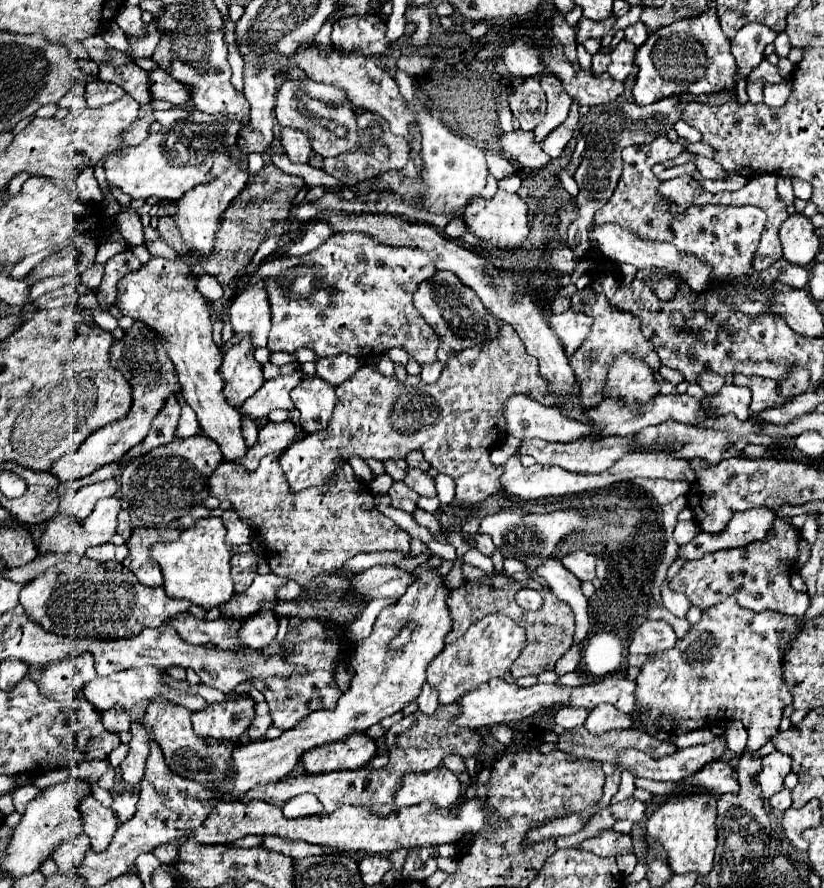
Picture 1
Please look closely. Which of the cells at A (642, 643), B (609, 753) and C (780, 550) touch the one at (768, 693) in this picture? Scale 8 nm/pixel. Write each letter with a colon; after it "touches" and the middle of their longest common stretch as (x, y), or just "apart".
A: touches (664, 650)
B: touches (646, 732)
C: touches (750, 609)

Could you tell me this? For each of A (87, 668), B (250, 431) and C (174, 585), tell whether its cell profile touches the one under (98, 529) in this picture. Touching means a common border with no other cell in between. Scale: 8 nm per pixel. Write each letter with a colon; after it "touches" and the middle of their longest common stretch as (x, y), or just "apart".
A: apart
B: apart
C: apart

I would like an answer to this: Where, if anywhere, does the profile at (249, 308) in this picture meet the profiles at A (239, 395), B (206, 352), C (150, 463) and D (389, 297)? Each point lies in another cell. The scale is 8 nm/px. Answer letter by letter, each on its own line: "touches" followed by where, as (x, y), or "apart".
A: touches (249, 337)
B: apart
C: apart
D: touches (268, 304)

